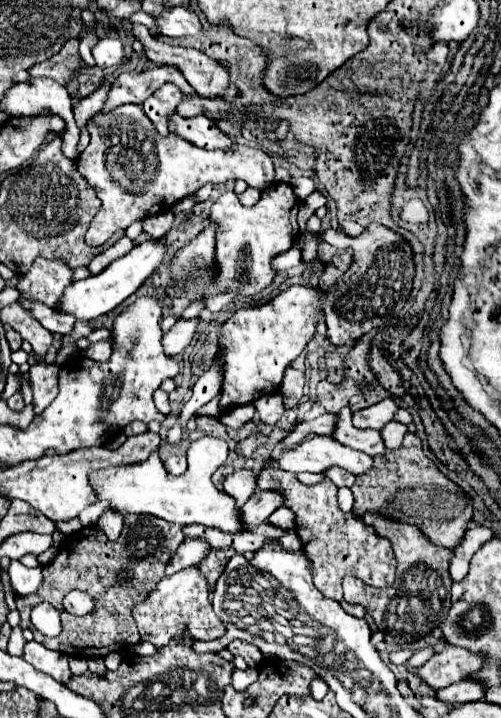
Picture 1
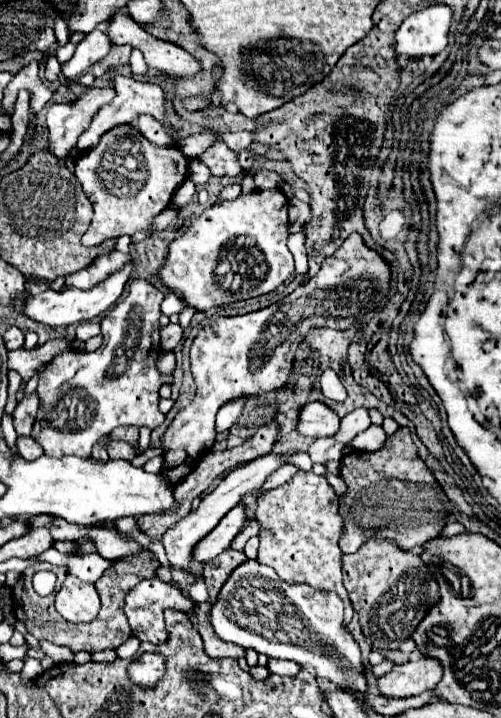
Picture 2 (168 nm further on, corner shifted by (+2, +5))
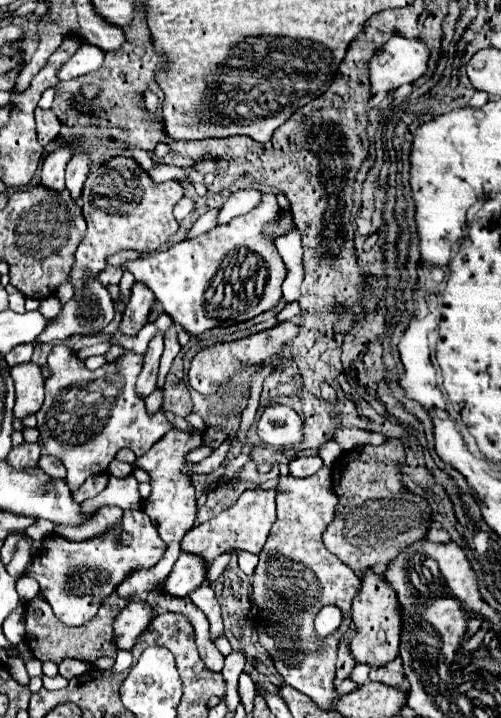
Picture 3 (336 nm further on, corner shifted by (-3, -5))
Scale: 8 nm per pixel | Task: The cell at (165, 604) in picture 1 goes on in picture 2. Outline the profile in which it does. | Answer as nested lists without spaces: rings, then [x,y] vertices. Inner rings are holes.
[[[159,576],[147,578],[143,580],[139,586],[135,586],[127,598],[125,598],[125,614],[129,620],[129,626],[133,630],[133,636],[137,636],[139,640],[149,640],[153,644],[159,644],[165,640],[165,622],[163,622],[163,612],[167,608],[175,608],[181,610],[185,614],[189,614],[191,618],[195,618],[195,606],[197,602],[181,590],[181,586],[177,582],[165,582]]]

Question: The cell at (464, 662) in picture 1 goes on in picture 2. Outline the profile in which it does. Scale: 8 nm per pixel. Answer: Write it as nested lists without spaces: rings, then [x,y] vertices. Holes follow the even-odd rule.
[[[421,656],[419,660],[409,660],[401,666],[395,666],[389,674],[379,678],[379,690],[383,692],[383,696],[389,696],[389,698],[407,698],[407,696],[415,696],[415,694],[435,688],[441,676],[443,676],[443,664],[437,658]]]

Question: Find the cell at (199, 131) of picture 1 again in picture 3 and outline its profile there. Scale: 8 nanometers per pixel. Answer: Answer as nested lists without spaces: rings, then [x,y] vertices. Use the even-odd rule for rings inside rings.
[[[86,152],[74,154],[66,166],[66,190],[74,200],[78,200],[78,196],[82,194],[88,170],[90,170],[90,156]]]

